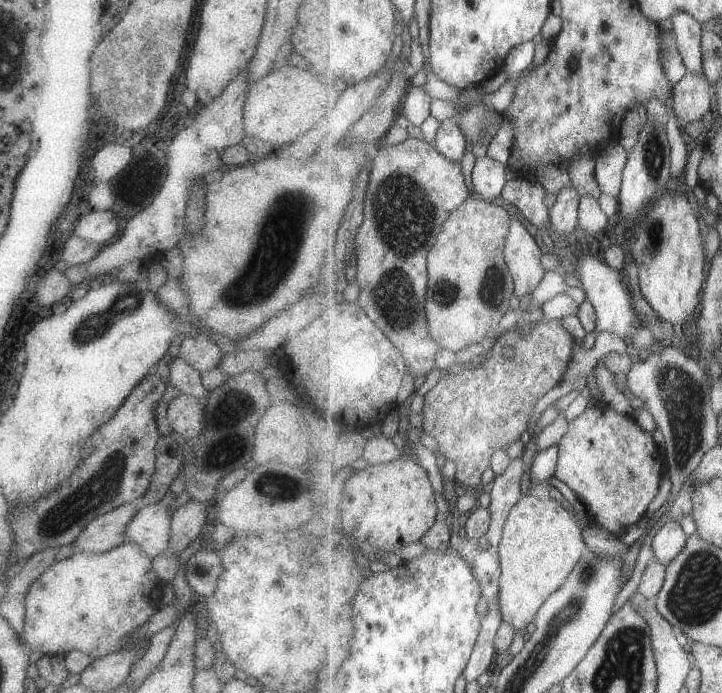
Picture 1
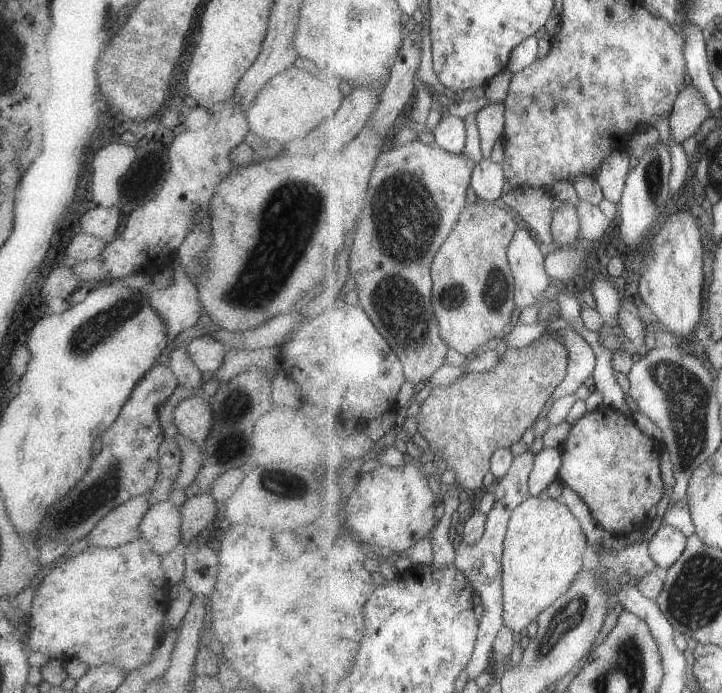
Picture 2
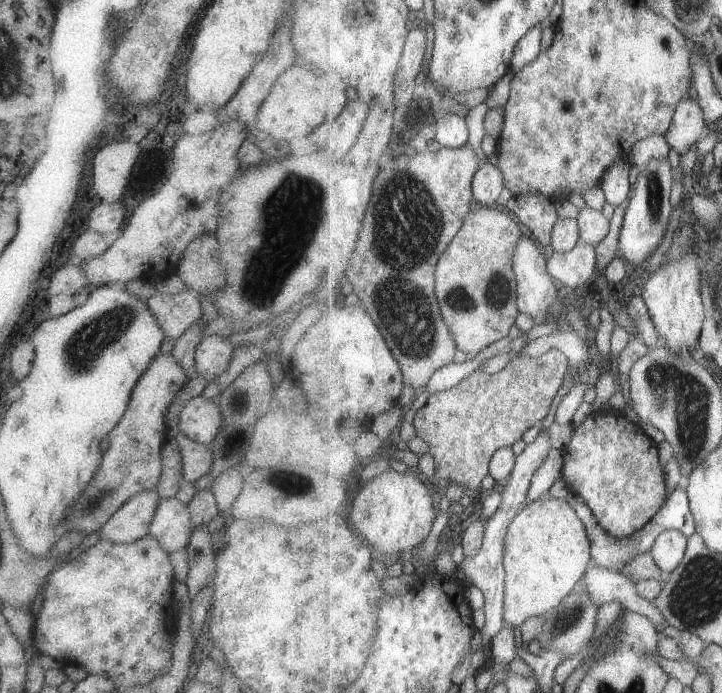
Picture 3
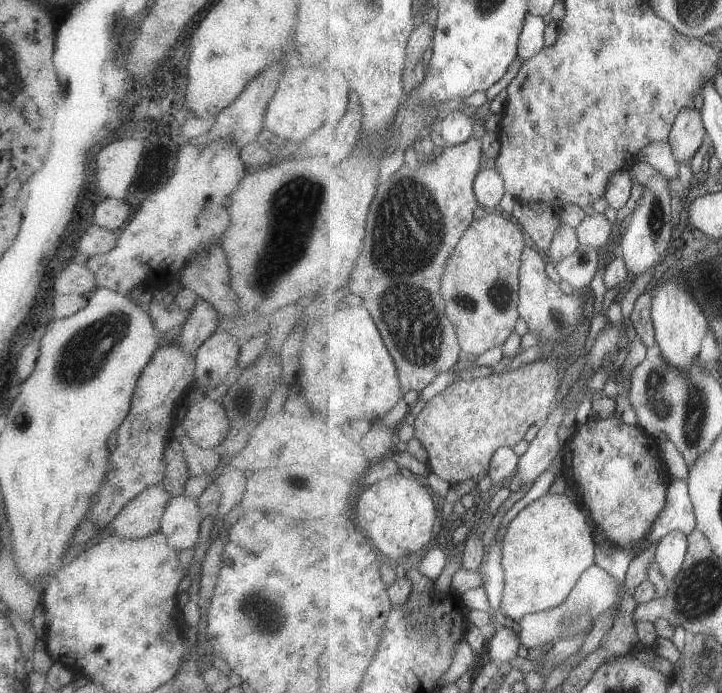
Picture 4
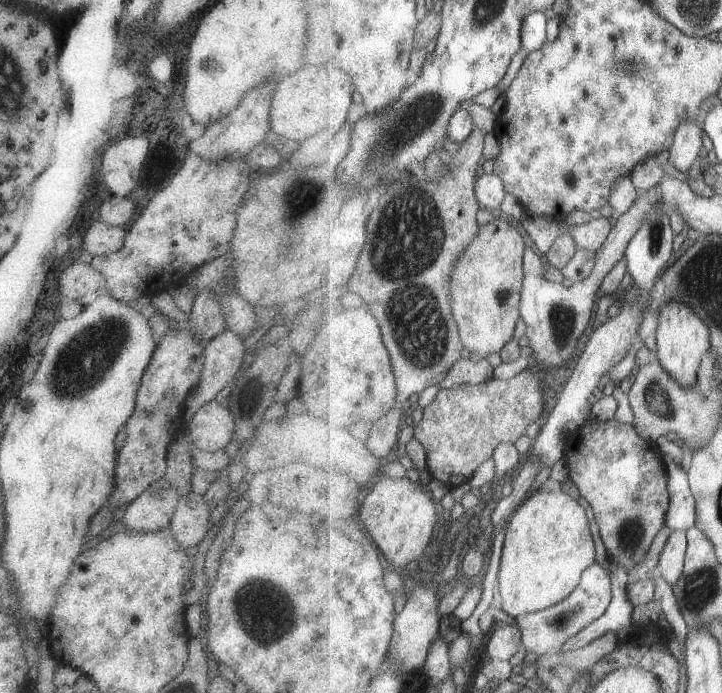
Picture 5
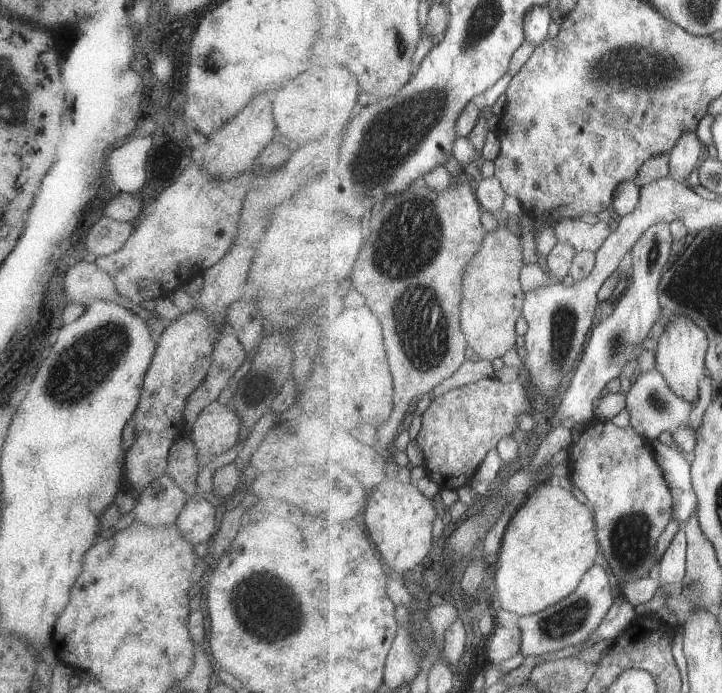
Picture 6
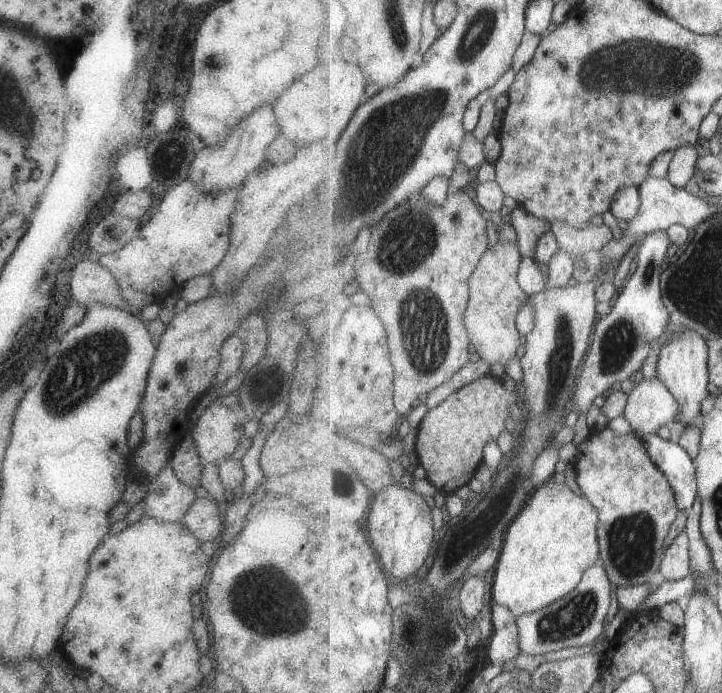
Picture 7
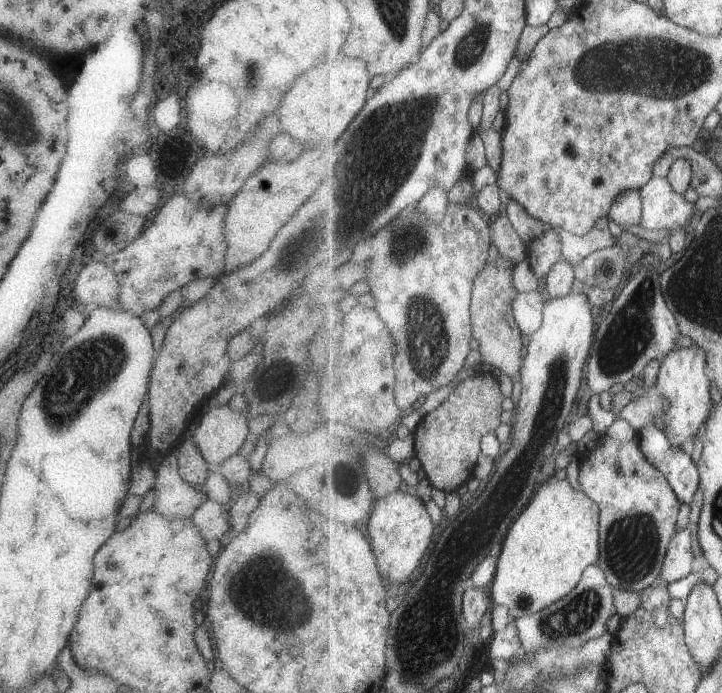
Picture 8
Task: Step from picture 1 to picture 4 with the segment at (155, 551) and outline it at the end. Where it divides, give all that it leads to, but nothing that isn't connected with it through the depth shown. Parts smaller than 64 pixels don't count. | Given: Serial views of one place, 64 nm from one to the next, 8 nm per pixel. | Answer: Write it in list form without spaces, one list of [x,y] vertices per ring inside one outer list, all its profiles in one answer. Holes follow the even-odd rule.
[[[187,495],[171,497],[160,520],[160,530],[172,549],[193,548],[198,542],[203,520],[196,498]]]

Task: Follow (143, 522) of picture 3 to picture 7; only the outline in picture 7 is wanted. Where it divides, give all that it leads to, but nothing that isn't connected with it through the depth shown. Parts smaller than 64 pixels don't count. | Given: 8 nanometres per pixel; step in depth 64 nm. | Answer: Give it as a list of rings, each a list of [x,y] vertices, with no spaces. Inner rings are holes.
[[[167,460],[148,482],[143,515],[168,523],[179,522],[198,494],[198,490],[189,488],[175,476]]]

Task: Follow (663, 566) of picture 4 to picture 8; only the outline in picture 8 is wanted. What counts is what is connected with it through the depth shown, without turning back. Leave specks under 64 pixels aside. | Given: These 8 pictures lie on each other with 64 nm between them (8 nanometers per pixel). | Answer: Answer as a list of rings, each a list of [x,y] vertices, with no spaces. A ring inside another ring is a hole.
[[[689,526],[674,534],[662,570],[662,575],[669,582],[691,574],[693,560],[696,558],[692,540],[692,530]]]

